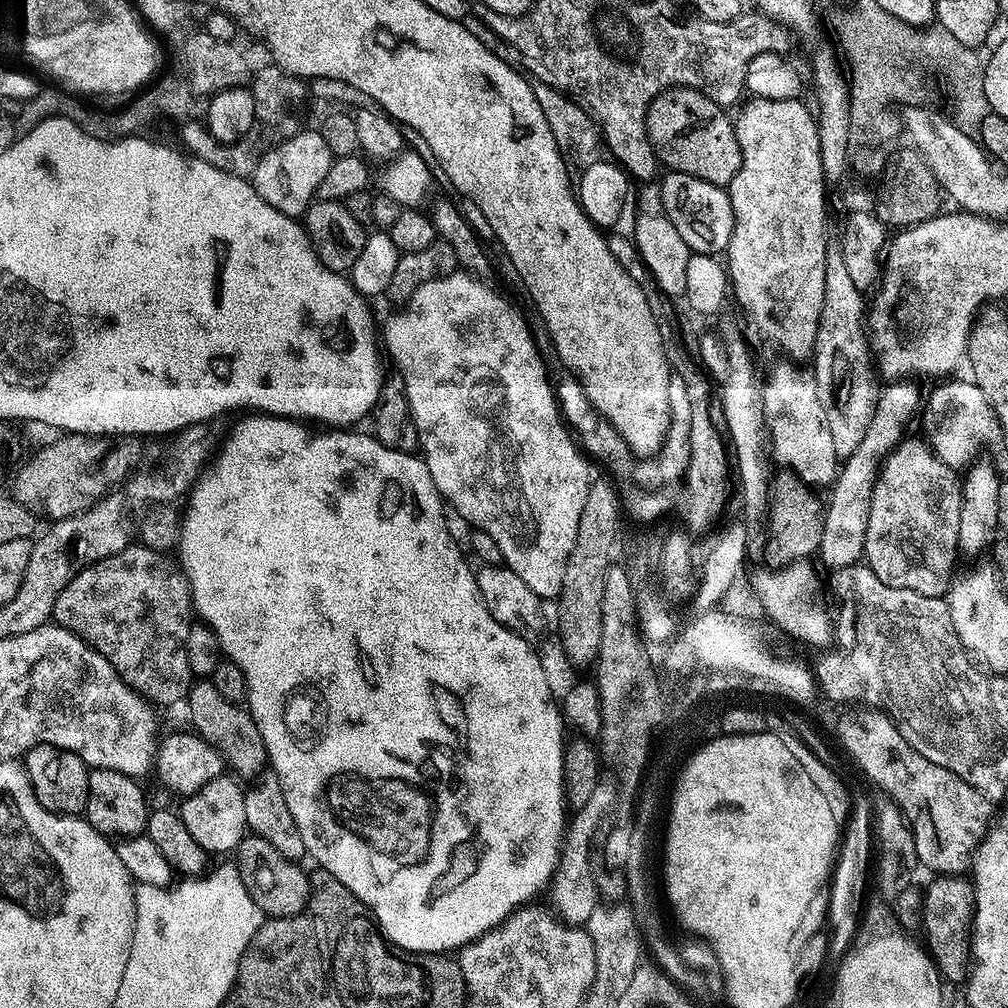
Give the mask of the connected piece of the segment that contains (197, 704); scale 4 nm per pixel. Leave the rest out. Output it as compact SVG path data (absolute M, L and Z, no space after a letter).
M204 678L193 683L188 690L187 704L188 716L193 724L191 727L196 735L202 737L210 746L214 746L214 750L218 750L227 771L233 777L252 782L269 767L266 742L262 742L262 734L254 722L252 713L247 707L226 702L226 698L222 698L222 694L214 690L211 679Z

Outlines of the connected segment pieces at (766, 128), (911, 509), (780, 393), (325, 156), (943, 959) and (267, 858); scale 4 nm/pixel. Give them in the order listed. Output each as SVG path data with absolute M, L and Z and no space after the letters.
M755 97L749 99L749 104L734 116L734 127L736 129L737 144L740 147L740 169L738 174L728 183L726 189L732 209L734 210L734 230L726 249L726 271L730 281L731 291L734 293L734 300L740 303L741 308L747 315L744 317L746 332L753 341L761 340L764 344L773 344L778 351L784 352L787 357L795 361L804 360L813 355L816 347L816 335L818 334L818 322L822 314L822 298L826 294L826 254L830 242L824 238L824 187L826 181L822 162L820 158L820 147L818 146L818 130L816 129L816 118L811 107L803 104L803 99L790 101L772 101L770 98Z
M905 438L895 445L883 463L870 502L869 525L863 559L886 586L905 587L926 596L943 597L953 583L952 567L958 561L958 518L962 514L962 480L937 458L923 439Z
M788 358L781 360L781 364L773 366L763 385L766 436L770 448L772 444L772 456L781 469L802 477L809 486L831 485L837 478L838 457L822 401L818 399L815 371Z
M301 130L288 140L281 140L271 148L258 162L252 171L250 183L257 194L274 210L293 218L303 217L308 205L316 200L316 191L326 178L326 170L330 170L334 157L330 146L320 137L319 131Z
M944 874L926 888L922 930L926 932L927 949L940 974L949 982L963 983L971 961L971 928L975 918L976 890L968 878Z
M246 834L234 849L234 863L240 872L242 882L260 907L260 911L268 918L283 918L298 914L308 905L308 878L309 873L303 872L297 861L287 860L266 838Z

